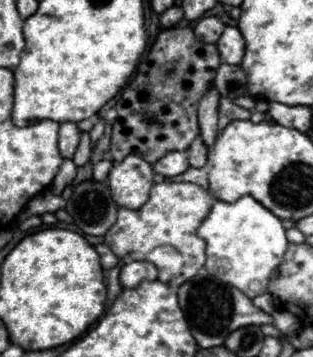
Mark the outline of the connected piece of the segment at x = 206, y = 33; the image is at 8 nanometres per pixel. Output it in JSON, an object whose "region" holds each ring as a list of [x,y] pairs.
{"region":[[[208,16],[208,18],[202,18],[202,20],[196,24],[194,34],[196,34],[196,38],[202,40],[202,42],[216,44],[222,30],[224,30],[224,24],[222,24],[216,16]]]}

